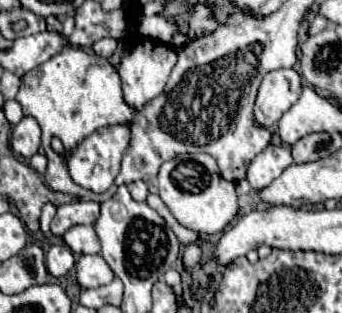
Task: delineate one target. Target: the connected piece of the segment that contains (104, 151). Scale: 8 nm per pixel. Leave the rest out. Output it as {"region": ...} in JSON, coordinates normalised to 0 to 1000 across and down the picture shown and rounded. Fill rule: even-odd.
{"region":[[[313,403],[313,409],[289,409],[284,422],[254,435],[213,479],[190,479],[173,441],[155,441],[149,466],[167,492],[196,505],[196,543],[219,588],[231,588],[254,607],[272,607],[272,613],[307,613],[330,594],[336,562],[348,556],[348,524],[354,524],[371,460],[377,460],[377,409],[371,403]]]}

